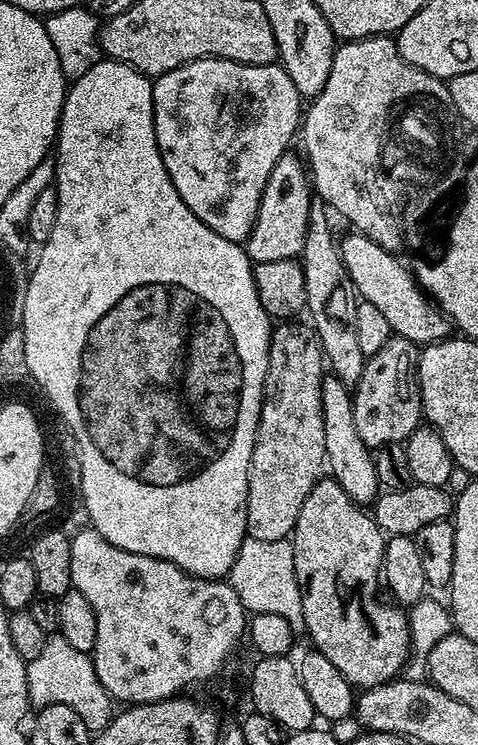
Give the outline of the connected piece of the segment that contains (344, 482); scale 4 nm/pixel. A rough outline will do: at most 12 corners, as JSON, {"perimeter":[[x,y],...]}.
{"perimeter":[[322,382],[326,468],[356,504],[382,488],[352,392]]}

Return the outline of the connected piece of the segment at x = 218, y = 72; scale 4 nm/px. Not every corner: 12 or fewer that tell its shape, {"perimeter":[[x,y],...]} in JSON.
{"perimeter":[[279,63],[155,77],[166,174],[243,245],[302,98]]}

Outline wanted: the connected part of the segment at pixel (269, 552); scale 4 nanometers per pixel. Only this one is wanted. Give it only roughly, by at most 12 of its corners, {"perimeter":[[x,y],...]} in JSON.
{"perimeter":[[248,536],[230,583],[245,613],[304,632],[288,540]]}

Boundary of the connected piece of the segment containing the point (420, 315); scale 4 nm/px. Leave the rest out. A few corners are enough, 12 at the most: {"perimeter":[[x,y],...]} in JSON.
{"perimeter":[[353,231],[340,257],[359,299],[417,346],[450,321],[415,275]]}

